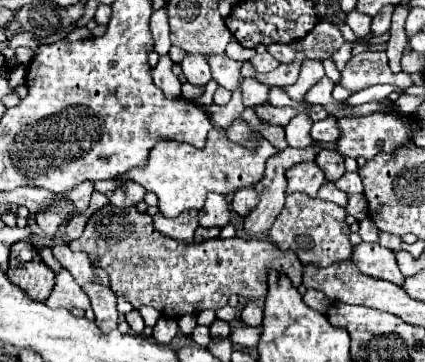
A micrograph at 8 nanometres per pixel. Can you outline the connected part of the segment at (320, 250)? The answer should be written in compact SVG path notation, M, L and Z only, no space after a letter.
M294 192L286 194L286 204L278 214L276 222L268 230L268 238L280 250L294 252L302 264L316 264L316 266L330 266L340 260L348 260L352 256L352 242L350 242L350 226L346 224L346 208L320 200L310 198L308 194Z

